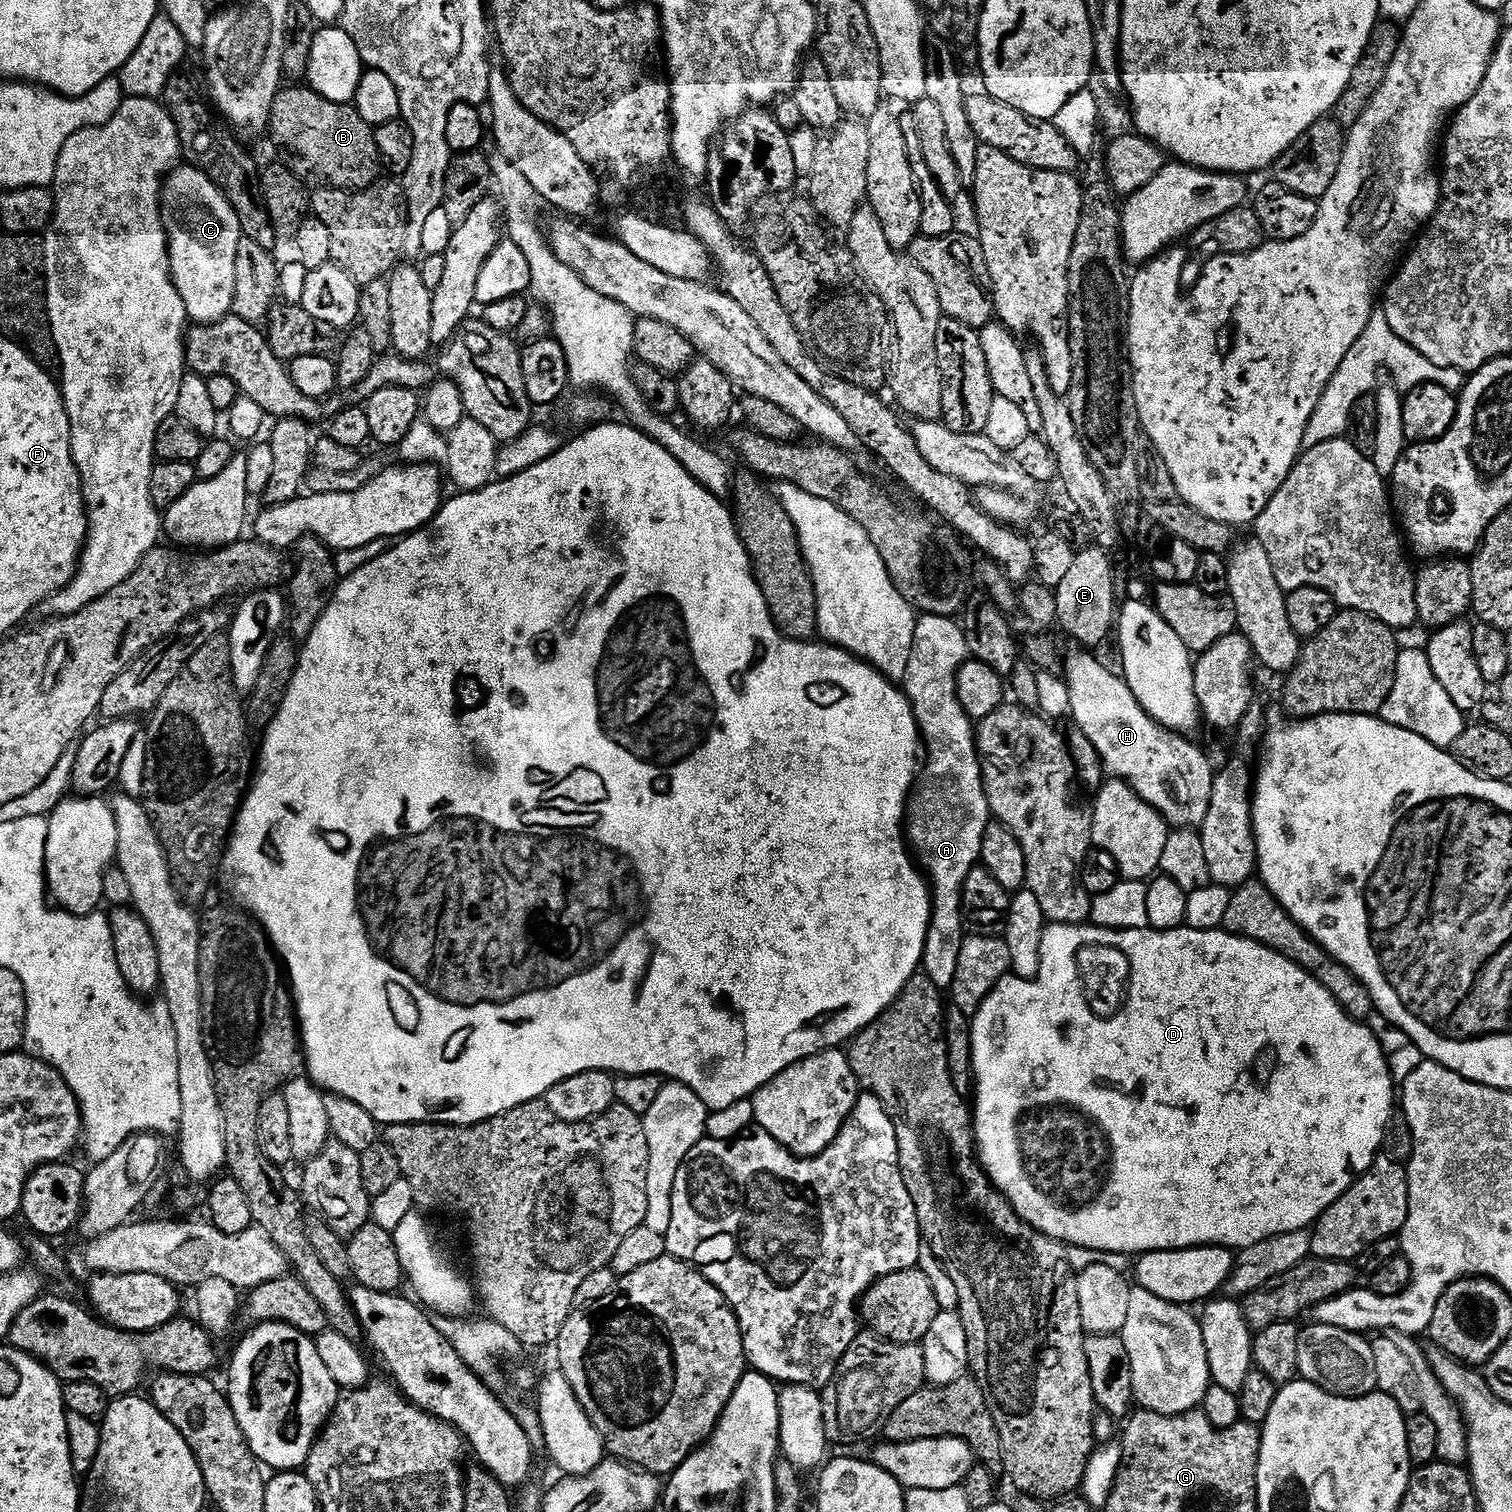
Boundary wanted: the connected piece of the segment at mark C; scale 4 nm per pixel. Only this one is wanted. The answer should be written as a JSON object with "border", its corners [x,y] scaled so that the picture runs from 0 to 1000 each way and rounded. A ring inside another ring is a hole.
{"border":[[[126,110],[119,110],[114,110],[108,117],[106,126],[106,146],[108,147],[108,151],[111,155],[111,170],[112,171],[112,176],[114,177],[114,186],[118,192],[118,194],[120,194],[120,200],[124,206],[125,212],[129,213],[130,215],[144,214],[145,212],[148,211],[149,209],[153,207],[153,200],[155,200],[155,171],[157,168],[157,160],[160,155],[159,147],[152,136],[152,134],[146,128],[144,123],[142,123],[142,120],[139,120],[139,118],[136,114],[133,114],[132,112]]]}

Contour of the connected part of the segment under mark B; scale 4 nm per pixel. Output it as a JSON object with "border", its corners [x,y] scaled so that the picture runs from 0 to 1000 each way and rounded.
{"border":[[[203,57],[199,58],[186,58],[180,68],[180,77],[177,79],[177,87],[181,95],[185,97],[187,108],[194,116],[202,120],[210,119],[210,122],[218,124],[237,126],[245,124],[249,121],[249,116],[253,114],[250,97],[248,96],[247,83],[243,82],[236,75],[233,69],[224,69],[213,65]]]}

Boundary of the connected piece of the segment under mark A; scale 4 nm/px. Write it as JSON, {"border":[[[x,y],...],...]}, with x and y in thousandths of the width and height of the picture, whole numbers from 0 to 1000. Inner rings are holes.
{"border":[[[611,406],[606,409],[597,457],[603,466],[612,502],[608,509],[599,532],[599,558],[615,585],[616,613],[614,614],[614,627],[616,628],[623,626],[626,619],[636,618],[636,586],[639,583],[639,578],[642,578],[642,575],[648,571],[649,552],[655,544],[653,528],[651,524],[651,513],[648,511],[648,500],[646,498],[644,477],[639,472],[639,470],[636,470],[636,464],[632,460],[632,448],[641,436],[638,416],[630,408]]]}

